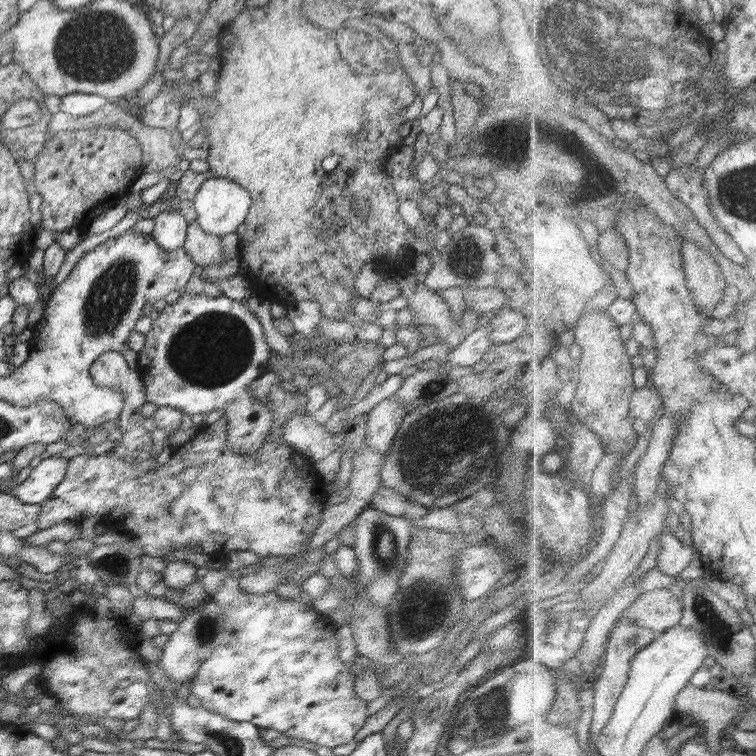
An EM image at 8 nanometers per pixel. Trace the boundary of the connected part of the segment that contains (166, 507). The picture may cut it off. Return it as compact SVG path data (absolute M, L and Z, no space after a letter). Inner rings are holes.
M110 350L94 360L89 370L96 386L120 390L124 394L124 408L117 422L122 431L122 439L114 448L102 455L80 454L69 459L68 468L62 482L54 489L48 500L40 503L38 528L47 529L55 524L71 521L79 522L88 516L102 516L108 525L119 527L121 532L132 535L143 546L148 556L158 558L172 552L174 548L190 545L191 550L222 558L228 551L250 551L263 558L270 556L293 557L306 551L306 543L318 528L325 499L325 484L314 474L312 464L302 452L298 452L282 441L282 424L294 413L305 412L307 399L298 391L285 392L279 382L285 378L280 372L269 370L249 385L254 400L262 402L274 416L270 434L260 449L250 453L230 451L227 441L226 415L208 425L205 432L176 448L168 462L157 465L157 449L151 432L143 429L142 405L146 404L146 388L141 374L130 367L120 352ZM244 472L246 478L256 482L238 482L238 474Z

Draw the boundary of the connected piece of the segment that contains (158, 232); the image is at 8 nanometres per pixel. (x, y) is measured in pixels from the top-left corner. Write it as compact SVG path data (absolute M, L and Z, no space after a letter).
M178 210L161 212L153 218L153 240L167 252L183 249L187 240L188 221Z

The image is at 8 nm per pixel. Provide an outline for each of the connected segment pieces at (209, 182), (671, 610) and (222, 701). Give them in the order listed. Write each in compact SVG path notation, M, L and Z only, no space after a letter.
M220 177L206 179L193 199L197 223L207 234L220 239L236 232L250 205L250 193L236 182Z
M671 586L644 592L622 620L631 619L643 628L652 628L656 634L664 634L678 627L684 616L685 604L679 588Z
M228 576L222 582L212 600L220 608L223 632L214 638L216 647L201 665L189 688L190 694L200 698L202 707L226 719L251 723L258 728L272 728L290 738L305 740L318 747L334 749L355 740L358 731L366 724L368 701L356 694L357 675L337 657L341 648L334 636L339 628L331 622L330 616L298 600L280 597L274 591L262 595L246 594L234 576Z

